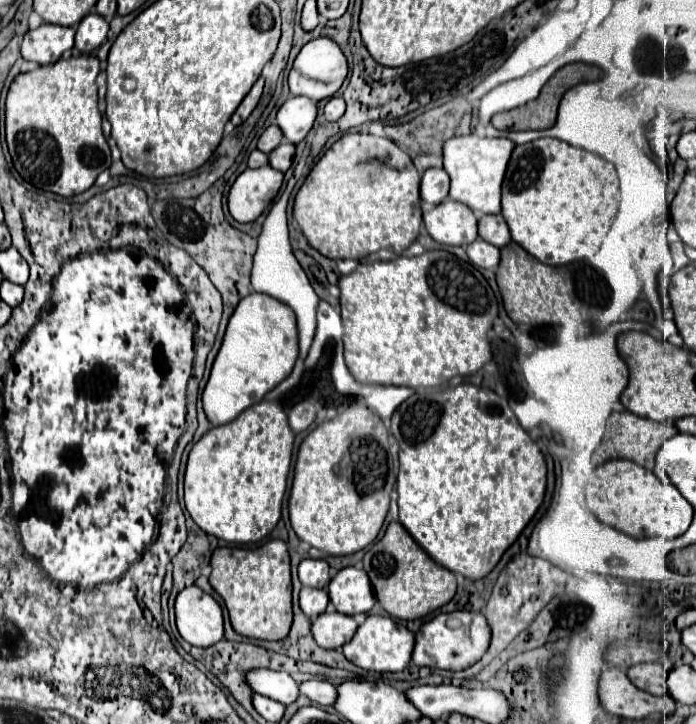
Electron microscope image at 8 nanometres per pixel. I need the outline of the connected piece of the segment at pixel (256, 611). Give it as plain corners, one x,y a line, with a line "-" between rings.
271,539
257,549
219,547
211,557
211,585
223,597
233,629
251,639
279,641
285,639
293,623
291,607
291,559
287,543

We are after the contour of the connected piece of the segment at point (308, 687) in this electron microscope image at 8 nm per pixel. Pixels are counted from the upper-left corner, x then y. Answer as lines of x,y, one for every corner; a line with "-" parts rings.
303,681
299,685
299,691
323,707
333,707
337,701
337,687
329,681

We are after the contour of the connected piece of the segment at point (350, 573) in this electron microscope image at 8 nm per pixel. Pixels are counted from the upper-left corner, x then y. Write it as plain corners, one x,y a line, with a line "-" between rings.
357,567
341,569
329,583
329,599
339,613
367,613
375,605
369,575

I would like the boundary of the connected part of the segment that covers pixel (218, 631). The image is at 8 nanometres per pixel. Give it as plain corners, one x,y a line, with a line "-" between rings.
197,585
177,595
175,617
181,637
195,647
211,647
223,639
221,605

